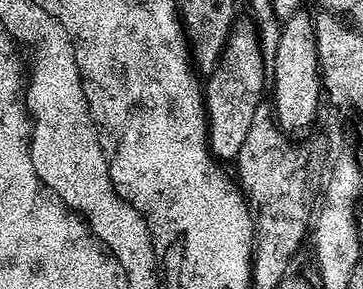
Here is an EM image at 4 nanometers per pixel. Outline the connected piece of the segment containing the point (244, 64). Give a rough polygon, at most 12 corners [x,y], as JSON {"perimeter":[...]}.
{"perimeter":[[252,20],[234,24],[204,83],[206,145],[237,160],[263,106],[268,63]]}

